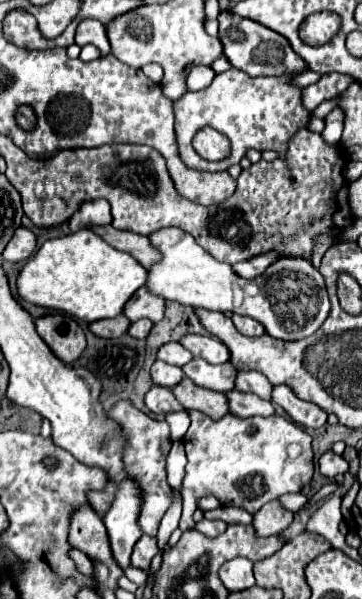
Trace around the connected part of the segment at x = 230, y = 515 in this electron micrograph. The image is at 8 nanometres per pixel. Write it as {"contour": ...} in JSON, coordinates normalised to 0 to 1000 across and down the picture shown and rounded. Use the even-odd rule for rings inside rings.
{"contour":[[[599,846],[599,850],[564,855],[564,865],[616,866],[622,873],[671,873],[671,876],[688,876],[699,870],[699,860],[660,846]]]}

